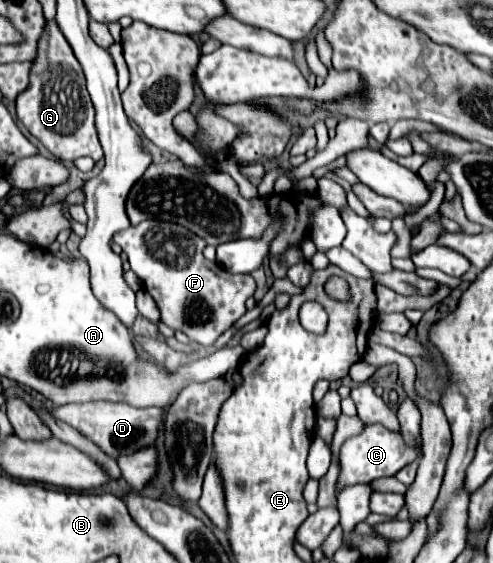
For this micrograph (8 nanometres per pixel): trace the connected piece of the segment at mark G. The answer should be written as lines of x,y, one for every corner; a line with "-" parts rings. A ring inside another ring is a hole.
50,21
38,43
38,57
32,65
30,85
16,97
16,115
26,129
60,161
74,161
84,155
100,161
104,153
96,135
92,113
94,107
86,91
82,67
60,33
56,21

